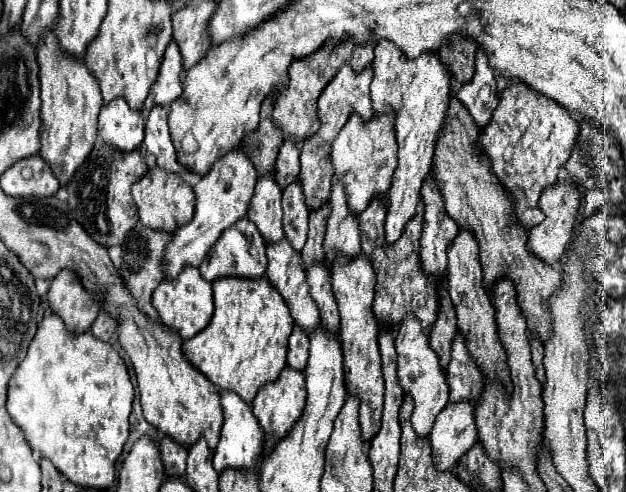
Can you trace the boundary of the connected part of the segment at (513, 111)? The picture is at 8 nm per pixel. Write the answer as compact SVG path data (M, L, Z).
M518 80L502 92L490 124L482 130L478 146L484 148L486 156L492 160L492 172L514 196L514 212L526 228L544 220L538 206L540 194L546 186L556 182L560 168L566 164L572 148L576 146L578 134L580 124L570 116L570 112L554 100L540 96L540 92L524 88Z

